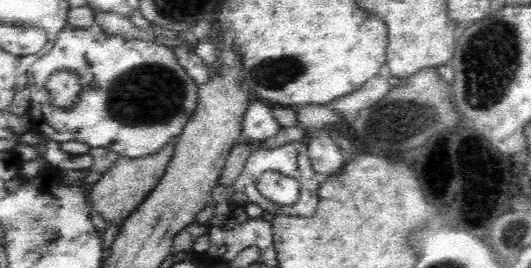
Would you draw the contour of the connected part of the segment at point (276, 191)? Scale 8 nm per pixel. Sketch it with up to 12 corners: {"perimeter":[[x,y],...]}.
{"perimeter":[[267,171],[258,180],[258,190],[272,202],[296,202],[296,178]]}

